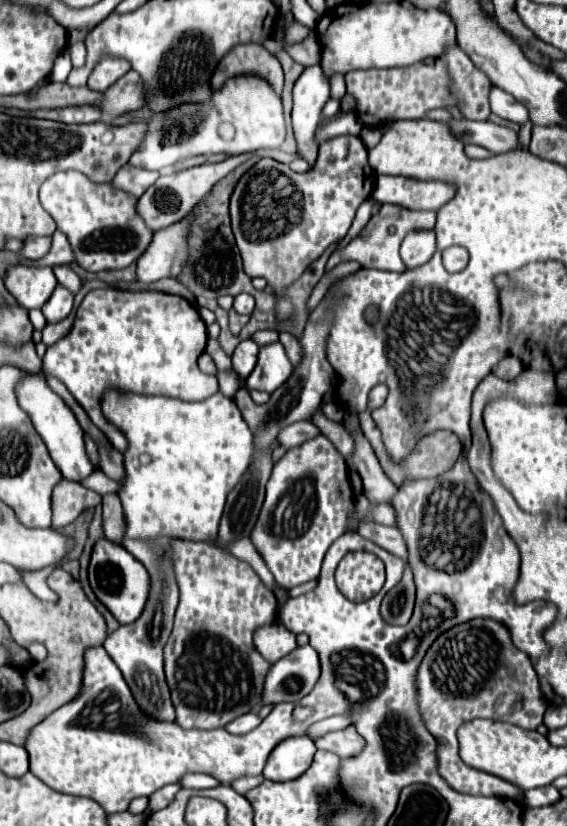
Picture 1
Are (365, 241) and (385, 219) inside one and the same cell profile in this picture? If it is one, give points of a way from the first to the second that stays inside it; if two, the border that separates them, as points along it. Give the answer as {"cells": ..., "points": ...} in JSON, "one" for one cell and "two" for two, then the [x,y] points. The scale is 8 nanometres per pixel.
{"cells":"one","points":[[379,233]]}

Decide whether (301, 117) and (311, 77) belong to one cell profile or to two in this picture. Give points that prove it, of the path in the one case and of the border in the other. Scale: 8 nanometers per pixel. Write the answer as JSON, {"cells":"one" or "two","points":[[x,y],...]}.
{"cells":"one","points":[[308,97]]}

